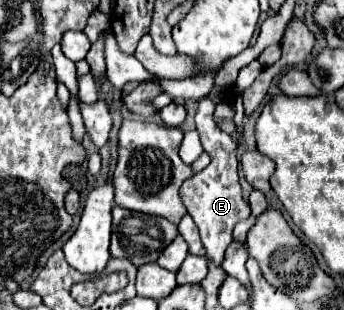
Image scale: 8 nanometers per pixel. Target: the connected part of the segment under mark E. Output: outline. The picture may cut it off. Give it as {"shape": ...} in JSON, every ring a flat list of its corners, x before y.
{"shape":[[202,97,198,101,196,131,200,133,200,141,202,141,204,151,210,155,210,165,182,183,180,197,182,197,188,213,192,215,194,223,200,229,200,237,206,247,206,257,218,265,218,263,222,263,226,247,232,243,234,225,240,221,246,221,252,211,246,205,246,201,242,199,242,189,240,189,240,181,238,181,236,143,230,135,220,133,220,129,216,127,216,123,212,119,214,107,216,107,216,103,210,97]]}

